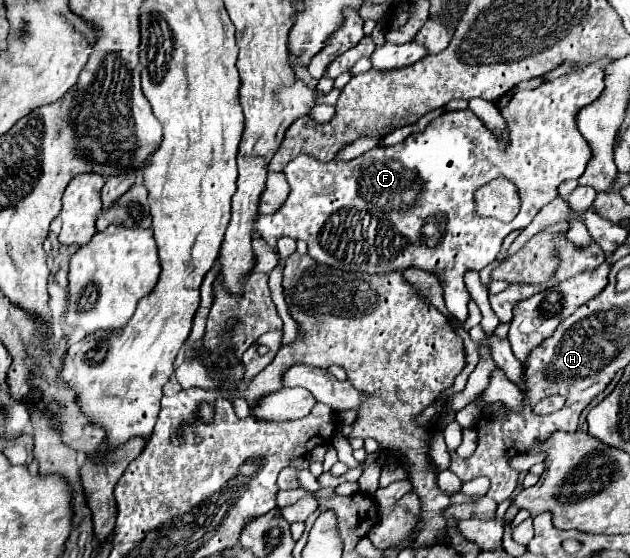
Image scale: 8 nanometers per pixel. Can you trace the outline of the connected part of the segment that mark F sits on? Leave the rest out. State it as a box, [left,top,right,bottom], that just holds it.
[253,58,611,322]

